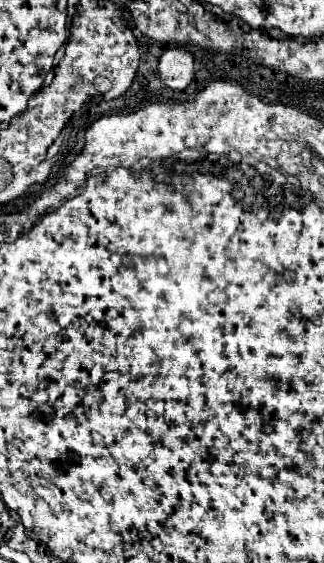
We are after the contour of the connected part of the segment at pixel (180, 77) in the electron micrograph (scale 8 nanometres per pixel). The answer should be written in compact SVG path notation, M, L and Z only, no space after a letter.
M170 47L160 57L160 79L172 91L184 91L194 77L194 55L182 47Z

